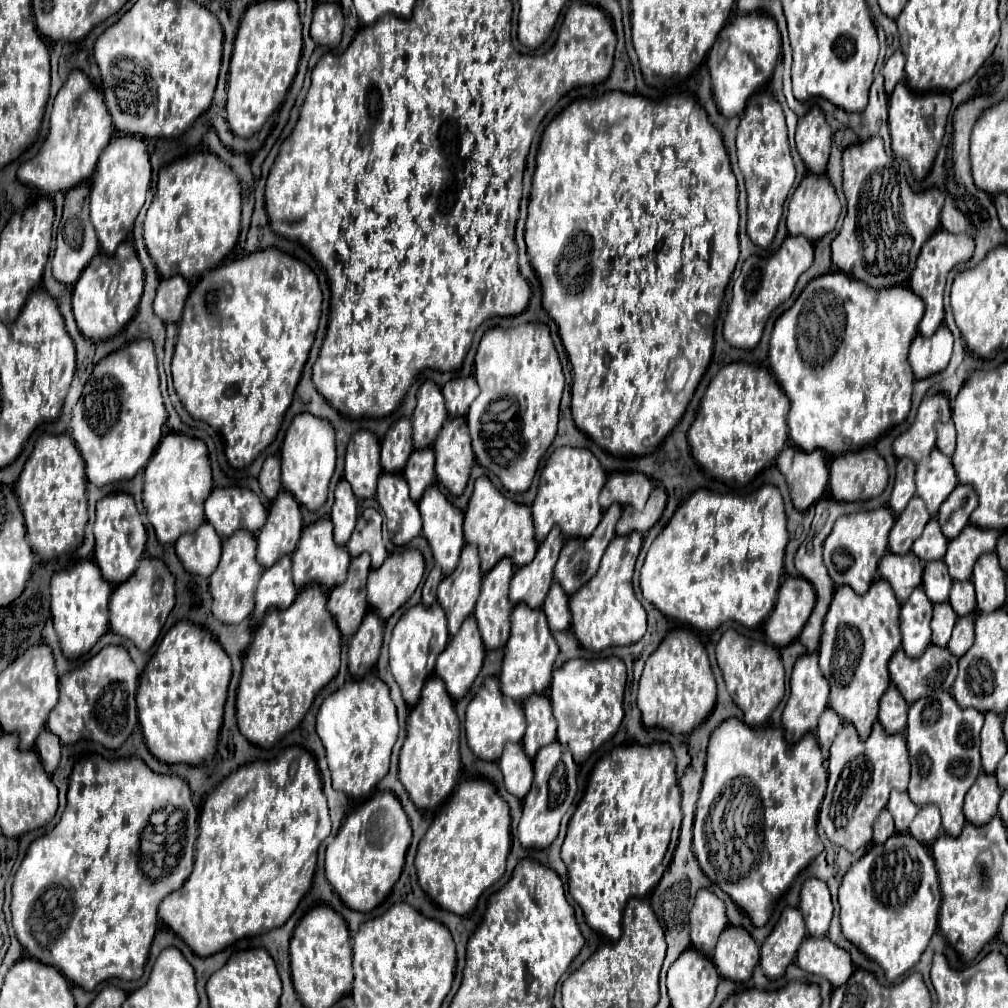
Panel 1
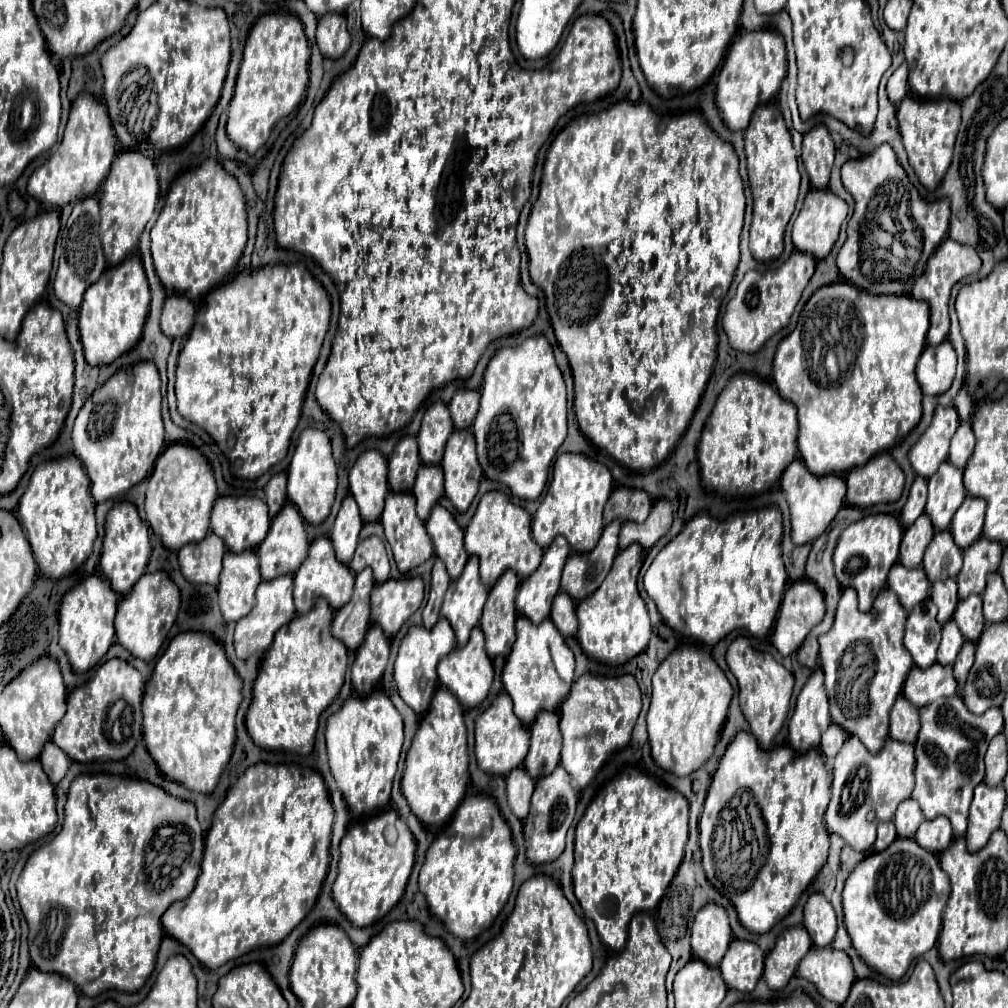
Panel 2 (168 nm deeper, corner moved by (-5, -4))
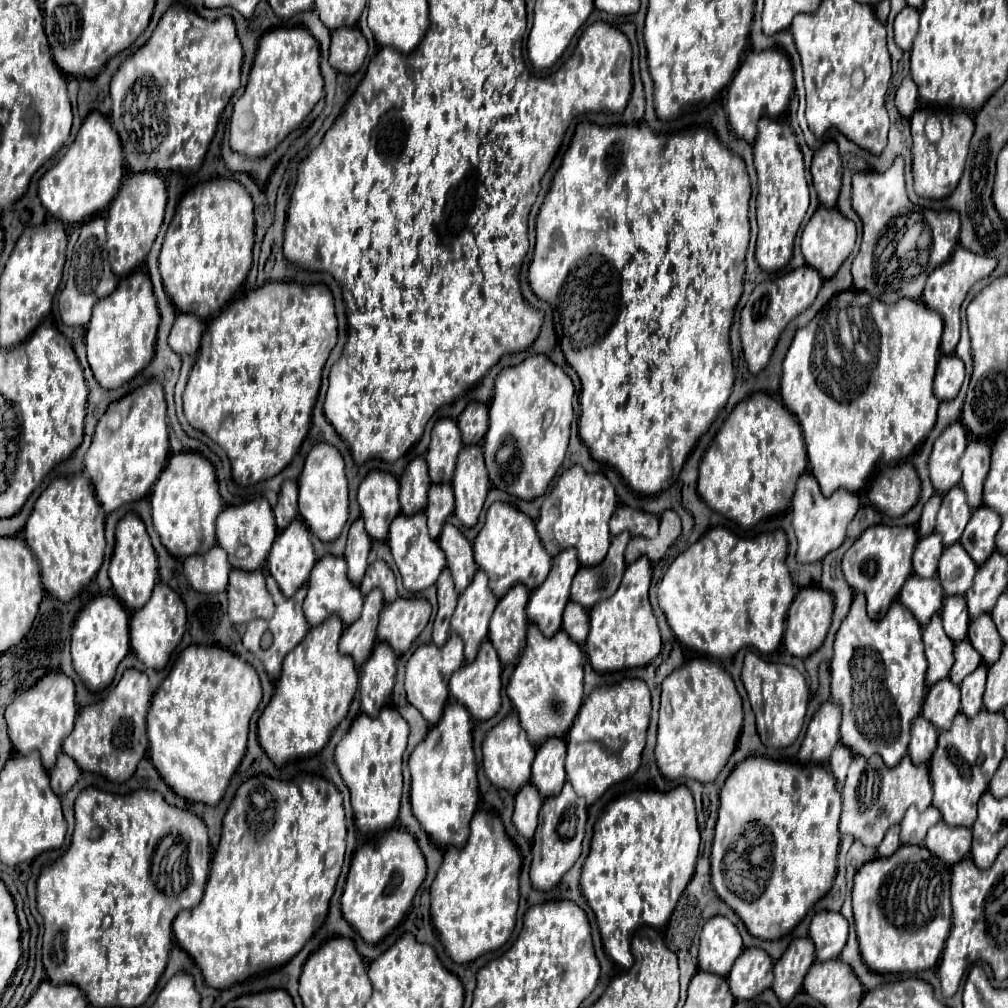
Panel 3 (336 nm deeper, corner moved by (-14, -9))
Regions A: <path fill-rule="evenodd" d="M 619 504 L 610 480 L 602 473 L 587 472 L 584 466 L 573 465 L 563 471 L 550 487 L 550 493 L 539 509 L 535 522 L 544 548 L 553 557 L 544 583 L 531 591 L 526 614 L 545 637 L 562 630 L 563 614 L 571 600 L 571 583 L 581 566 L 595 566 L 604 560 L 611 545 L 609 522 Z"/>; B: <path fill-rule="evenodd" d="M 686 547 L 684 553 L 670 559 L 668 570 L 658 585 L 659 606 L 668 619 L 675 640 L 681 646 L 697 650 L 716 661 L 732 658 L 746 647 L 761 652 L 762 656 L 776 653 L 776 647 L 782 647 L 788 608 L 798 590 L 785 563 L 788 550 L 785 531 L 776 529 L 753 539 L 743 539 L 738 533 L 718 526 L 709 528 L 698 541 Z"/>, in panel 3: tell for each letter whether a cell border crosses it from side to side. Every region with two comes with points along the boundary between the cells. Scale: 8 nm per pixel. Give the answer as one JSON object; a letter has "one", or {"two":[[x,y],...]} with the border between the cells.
{"A":{"two":[[553,557],[560,550],[571,546],[575,549],[577,559],[581,565]]},"B":"one"}

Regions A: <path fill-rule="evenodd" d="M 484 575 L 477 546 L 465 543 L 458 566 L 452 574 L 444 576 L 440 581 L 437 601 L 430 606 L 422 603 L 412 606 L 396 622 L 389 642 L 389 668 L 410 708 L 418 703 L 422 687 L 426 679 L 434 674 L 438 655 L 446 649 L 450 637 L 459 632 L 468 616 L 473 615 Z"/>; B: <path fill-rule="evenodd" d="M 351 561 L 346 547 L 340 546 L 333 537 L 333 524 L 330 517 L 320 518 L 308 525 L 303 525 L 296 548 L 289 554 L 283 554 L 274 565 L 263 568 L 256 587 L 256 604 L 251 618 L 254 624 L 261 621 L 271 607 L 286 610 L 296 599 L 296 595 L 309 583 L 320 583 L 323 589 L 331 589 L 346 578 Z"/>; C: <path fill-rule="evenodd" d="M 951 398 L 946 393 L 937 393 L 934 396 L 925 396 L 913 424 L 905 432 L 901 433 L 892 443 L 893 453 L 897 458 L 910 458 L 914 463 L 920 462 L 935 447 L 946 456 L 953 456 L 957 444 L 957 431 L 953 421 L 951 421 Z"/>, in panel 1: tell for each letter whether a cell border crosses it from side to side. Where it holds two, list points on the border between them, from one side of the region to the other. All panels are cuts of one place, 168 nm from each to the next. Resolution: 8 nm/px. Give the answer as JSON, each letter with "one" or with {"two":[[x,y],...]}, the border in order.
{"A":{"two":[[438,600],[445,614],[446,626],[450,636]]},"B":{"two":[[291,553],[291,575],[293,583],[298,589]]},"C":{"two":[[950,421],[941,422],[936,427],[935,446]]}}

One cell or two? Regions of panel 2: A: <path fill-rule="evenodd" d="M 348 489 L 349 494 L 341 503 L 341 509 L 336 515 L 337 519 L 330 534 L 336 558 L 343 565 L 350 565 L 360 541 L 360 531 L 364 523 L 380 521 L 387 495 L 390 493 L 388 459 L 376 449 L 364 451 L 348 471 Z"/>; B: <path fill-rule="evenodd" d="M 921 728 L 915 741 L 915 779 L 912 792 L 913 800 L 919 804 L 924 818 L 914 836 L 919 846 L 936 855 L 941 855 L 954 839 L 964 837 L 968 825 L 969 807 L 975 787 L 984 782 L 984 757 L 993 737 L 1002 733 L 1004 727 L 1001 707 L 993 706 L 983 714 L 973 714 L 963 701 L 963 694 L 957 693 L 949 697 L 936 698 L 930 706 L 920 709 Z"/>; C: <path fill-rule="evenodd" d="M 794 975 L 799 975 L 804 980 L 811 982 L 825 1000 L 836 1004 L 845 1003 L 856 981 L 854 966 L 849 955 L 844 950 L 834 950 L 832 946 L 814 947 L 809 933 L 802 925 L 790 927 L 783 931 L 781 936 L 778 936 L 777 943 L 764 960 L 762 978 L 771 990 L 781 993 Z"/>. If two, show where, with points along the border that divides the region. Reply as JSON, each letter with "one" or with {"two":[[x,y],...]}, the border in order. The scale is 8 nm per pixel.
{"A":{"two":[[349,494],[357,505],[363,523]]},"B":{"two":[[926,820],[943,815],[951,824],[954,838]]},"C":{"two":[[813,946],[797,965],[796,974]]}}

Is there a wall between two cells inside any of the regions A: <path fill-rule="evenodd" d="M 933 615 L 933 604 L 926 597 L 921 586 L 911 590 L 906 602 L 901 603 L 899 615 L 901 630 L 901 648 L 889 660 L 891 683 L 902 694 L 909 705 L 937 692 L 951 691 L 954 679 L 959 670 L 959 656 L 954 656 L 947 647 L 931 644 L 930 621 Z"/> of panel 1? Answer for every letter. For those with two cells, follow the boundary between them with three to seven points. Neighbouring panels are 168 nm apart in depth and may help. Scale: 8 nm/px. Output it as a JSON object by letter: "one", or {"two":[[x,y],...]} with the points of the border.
{"A":{"two":[[930,644],[918,657],[912,657],[901,648]]}}

